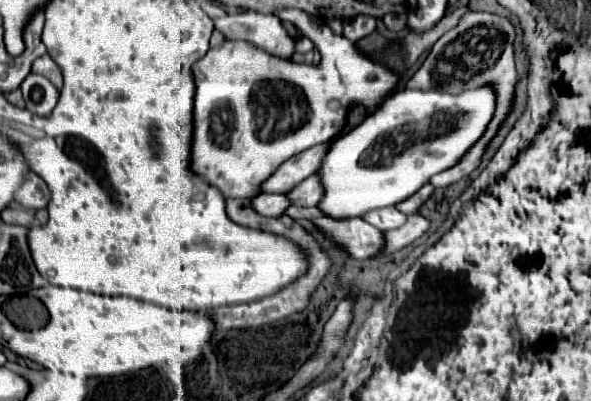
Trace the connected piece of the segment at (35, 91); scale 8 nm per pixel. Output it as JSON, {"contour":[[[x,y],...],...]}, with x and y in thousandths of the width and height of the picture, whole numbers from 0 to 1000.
{"contour":[[[51,182],[34,222],[47,277],[61,287],[85,287],[102,242],[102,227],[88,212],[88,202],[81,192],[71,192],[68,182]]]}

